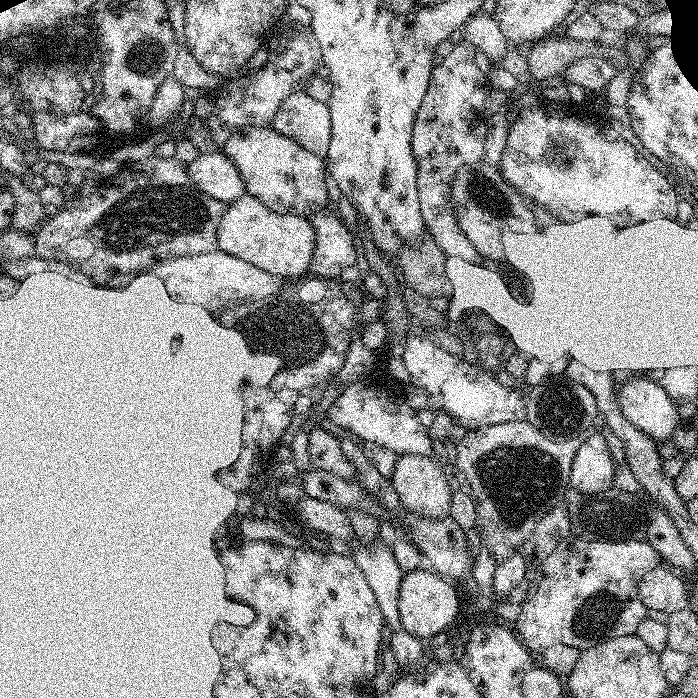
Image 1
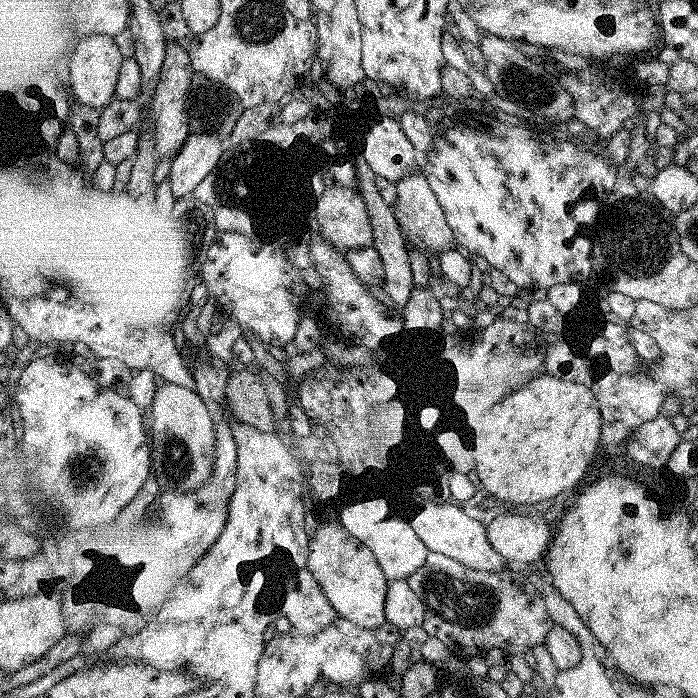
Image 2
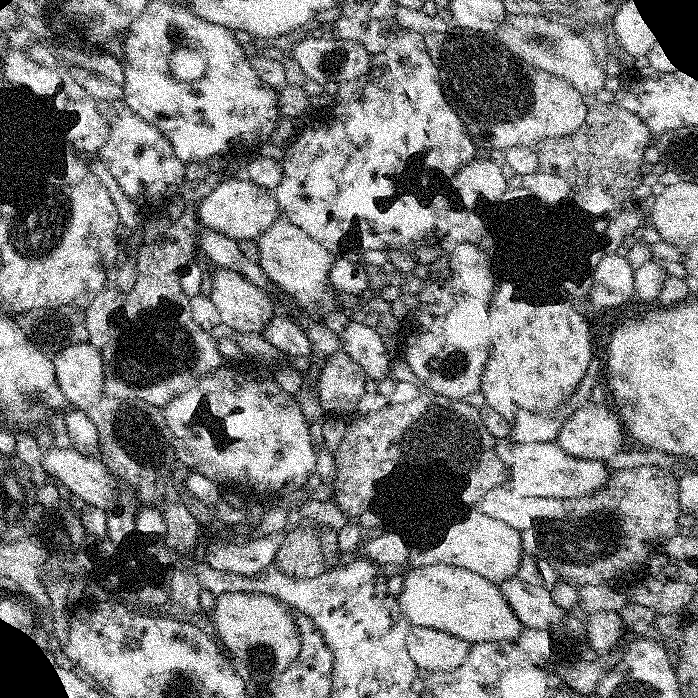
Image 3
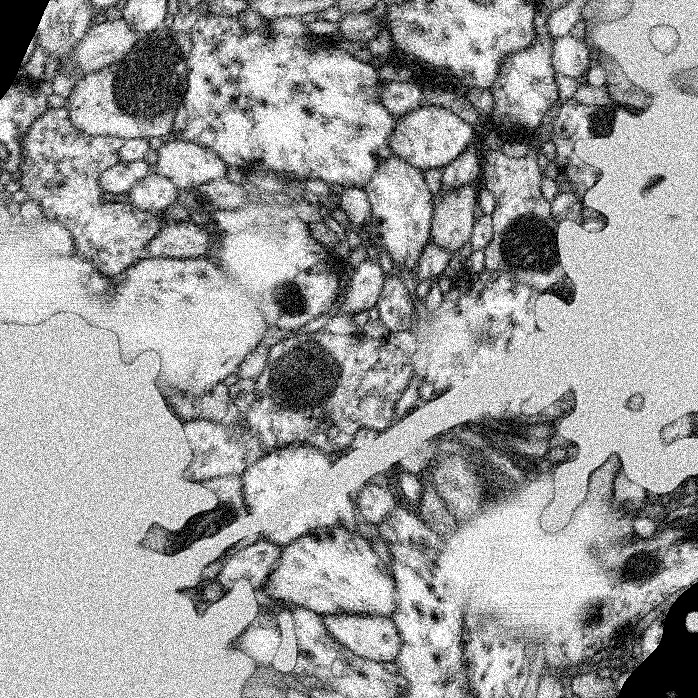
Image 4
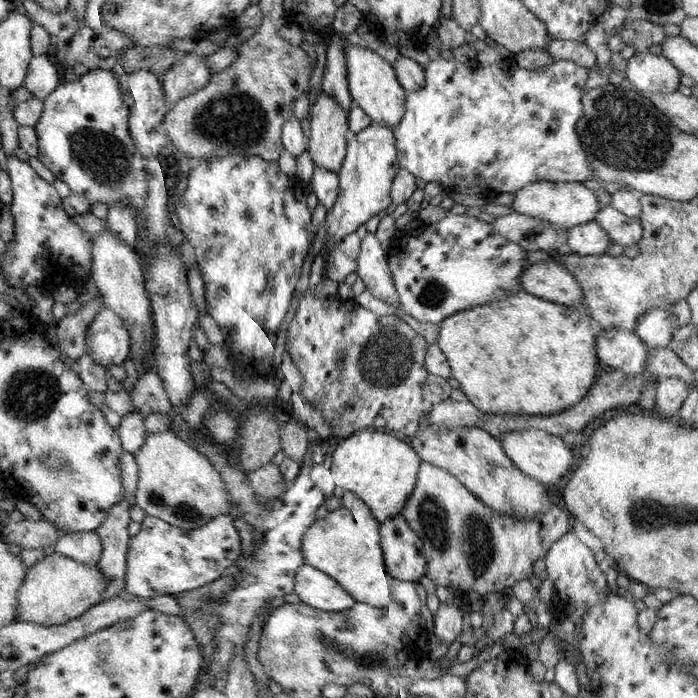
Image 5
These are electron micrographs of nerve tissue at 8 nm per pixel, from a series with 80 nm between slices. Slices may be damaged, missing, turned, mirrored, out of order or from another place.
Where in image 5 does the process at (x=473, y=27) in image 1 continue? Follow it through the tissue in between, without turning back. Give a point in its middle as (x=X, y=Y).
(x=85, y=547)

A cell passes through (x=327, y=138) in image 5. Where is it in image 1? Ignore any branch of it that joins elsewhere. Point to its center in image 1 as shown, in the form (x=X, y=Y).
(x=421, y=485)

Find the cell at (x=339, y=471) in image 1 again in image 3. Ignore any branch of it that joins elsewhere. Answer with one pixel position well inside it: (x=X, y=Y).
(x=364, y=344)

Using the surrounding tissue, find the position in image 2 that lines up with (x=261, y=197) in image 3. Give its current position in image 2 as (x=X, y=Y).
(x=409, y=152)

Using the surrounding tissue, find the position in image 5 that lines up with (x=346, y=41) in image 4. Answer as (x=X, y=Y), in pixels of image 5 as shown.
(x=456, y=48)

